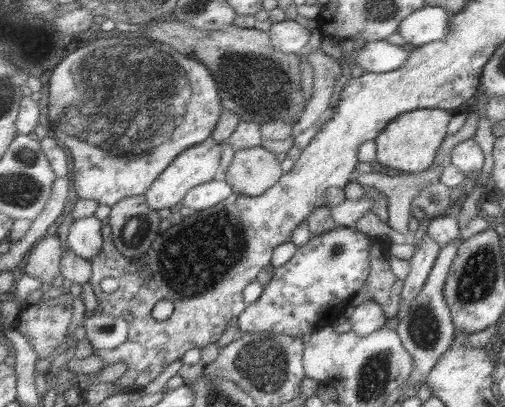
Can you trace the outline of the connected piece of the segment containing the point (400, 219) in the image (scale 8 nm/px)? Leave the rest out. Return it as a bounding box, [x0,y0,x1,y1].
[351,167,444,236]

